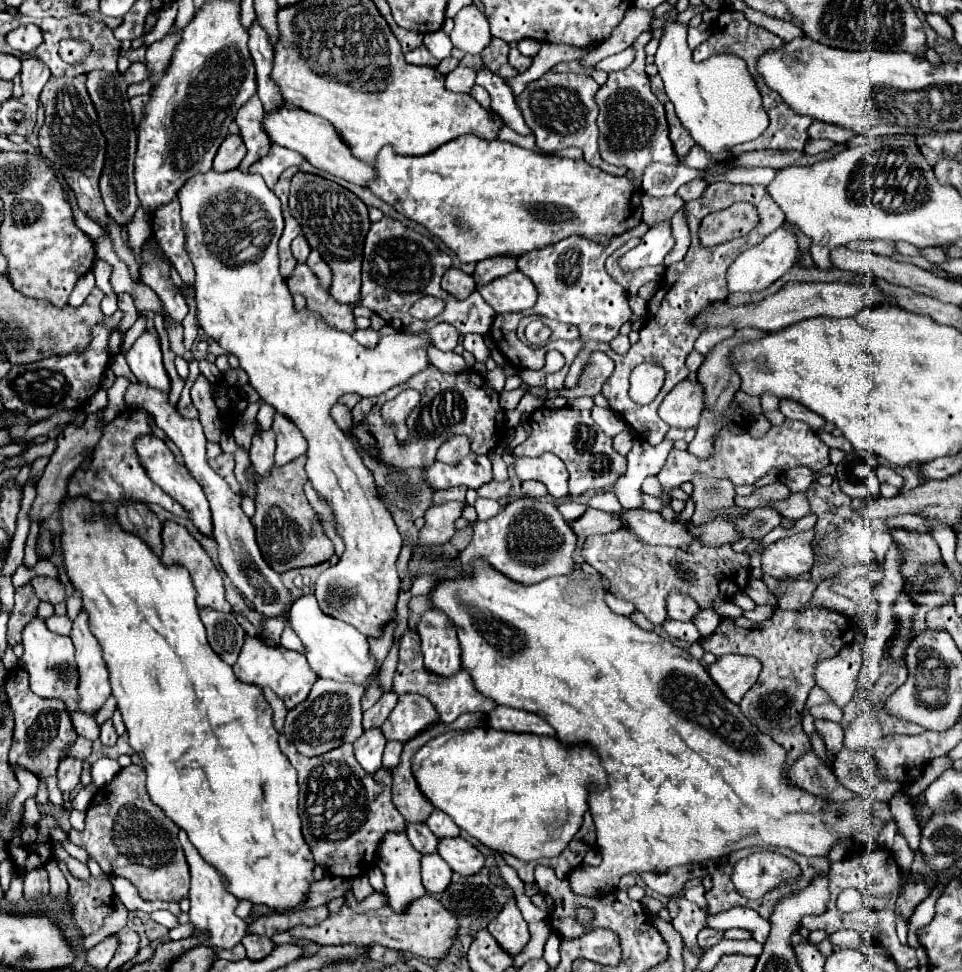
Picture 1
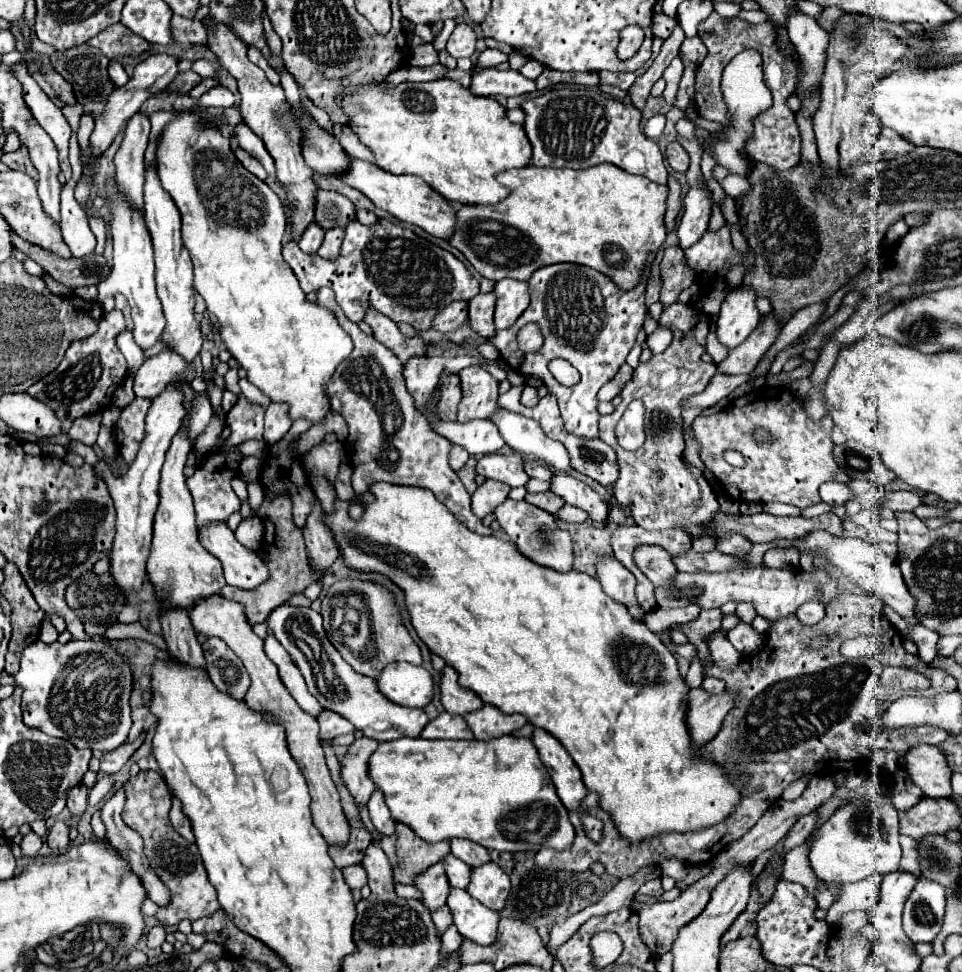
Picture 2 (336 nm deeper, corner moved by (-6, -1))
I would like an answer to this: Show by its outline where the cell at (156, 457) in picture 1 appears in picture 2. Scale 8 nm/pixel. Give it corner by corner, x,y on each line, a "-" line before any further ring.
213,523
199,533
201,545
221,561
227,585
239,589
257,589
269,579
267,565
255,551
245,549
225,523

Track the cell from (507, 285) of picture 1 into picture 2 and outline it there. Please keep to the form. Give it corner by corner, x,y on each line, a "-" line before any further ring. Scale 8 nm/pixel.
501,279
495,283
493,293
497,297
495,303
495,327
497,331
509,329
517,317
529,307
529,289
525,281

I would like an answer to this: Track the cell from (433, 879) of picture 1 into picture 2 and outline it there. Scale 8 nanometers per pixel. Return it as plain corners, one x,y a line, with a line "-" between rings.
451,889
447,905
453,913
453,923
459,933
477,943
477,945
493,945
497,939
499,913
487,909
477,899
469,897
463,889

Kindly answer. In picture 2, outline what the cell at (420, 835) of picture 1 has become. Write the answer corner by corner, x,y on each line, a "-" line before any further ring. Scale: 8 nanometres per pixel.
449,853
443,861
445,861
445,871
447,871
447,877
449,877
451,887
467,889
471,867
469,867
469,865
465,865
465,863
461,863
461,861
459,861
457,857
453,857
451,853

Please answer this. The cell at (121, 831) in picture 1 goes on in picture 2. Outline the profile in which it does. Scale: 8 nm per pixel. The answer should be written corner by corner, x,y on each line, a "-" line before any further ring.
141,771
131,777
125,785
125,807
123,821
135,829
145,841
145,855
151,861
153,871
161,877
161,881
171,889
171,905
161,907
155,915
163,925
177,925
183,919
195,921
201,917
209,917
219,909
217,893
213,885
207,881
207,871
201,863
201,855
193,843
175,833
169,825
169,809
171,809
171,793
157,771

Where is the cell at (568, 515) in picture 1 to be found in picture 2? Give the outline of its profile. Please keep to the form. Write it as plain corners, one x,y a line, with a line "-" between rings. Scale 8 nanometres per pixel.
615,557
601,559
597,565
597,573
603,591
609,597
613,597
613,601
625,605
633,619
643,621
645,613
637,609
637,601
635,601
635,577
627,569
623,569
623,565

